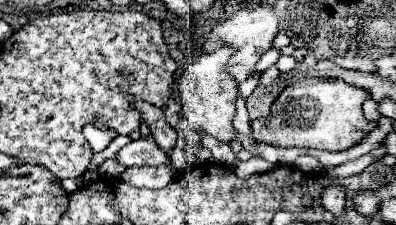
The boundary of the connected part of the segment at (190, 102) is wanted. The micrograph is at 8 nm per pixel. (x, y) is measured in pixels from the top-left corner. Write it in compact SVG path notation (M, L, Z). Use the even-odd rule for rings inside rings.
M219 47L213 53L201 51L199 55L186 56L188 66L178 85L182 117L189 121L189 125L195 131L203 129L221 141L231 141L235 135L231 121L235 113L237 81L225 71L229 67L229 59L233 57L233 53L235 47Z

